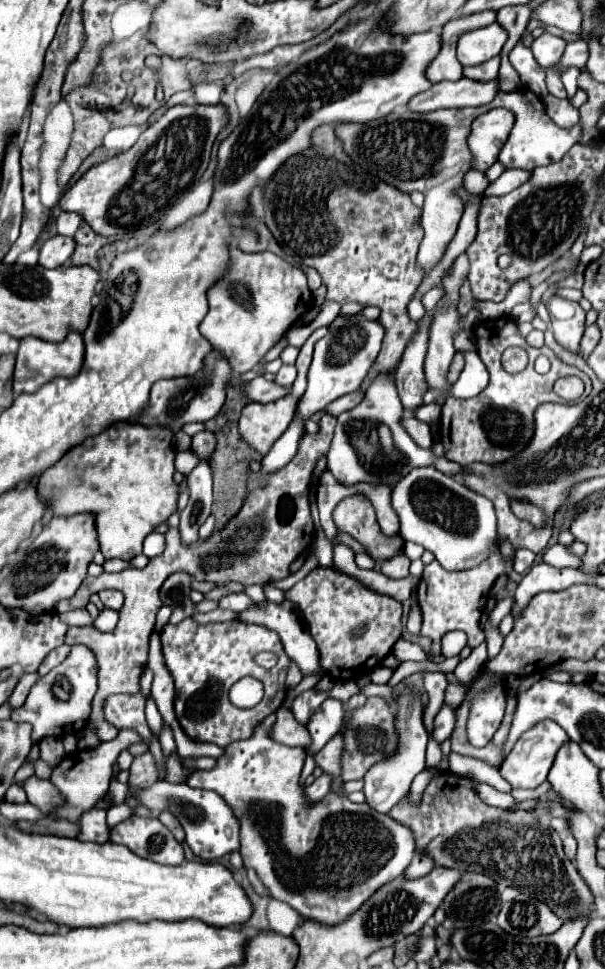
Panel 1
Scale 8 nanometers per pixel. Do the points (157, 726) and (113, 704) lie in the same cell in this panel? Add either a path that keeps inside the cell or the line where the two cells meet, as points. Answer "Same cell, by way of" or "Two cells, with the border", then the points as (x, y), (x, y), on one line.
Two cells, with the border (149, 697), (148, 702), (146, 703), (145, 714), (147, 722), (149, 723), (149, 726), (151, 727), (152, 733), (154, 733), (154, 735)

